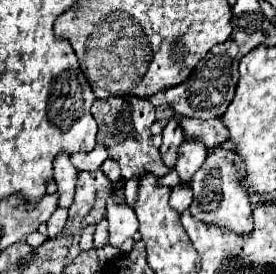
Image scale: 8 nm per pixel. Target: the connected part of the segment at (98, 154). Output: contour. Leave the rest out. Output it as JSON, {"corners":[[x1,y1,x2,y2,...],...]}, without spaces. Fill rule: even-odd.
{"corners":[[97,145,93,151,79,151,71,155,71,163,79,171,97,171,105,159,107,159,107,149,103,145]]}

